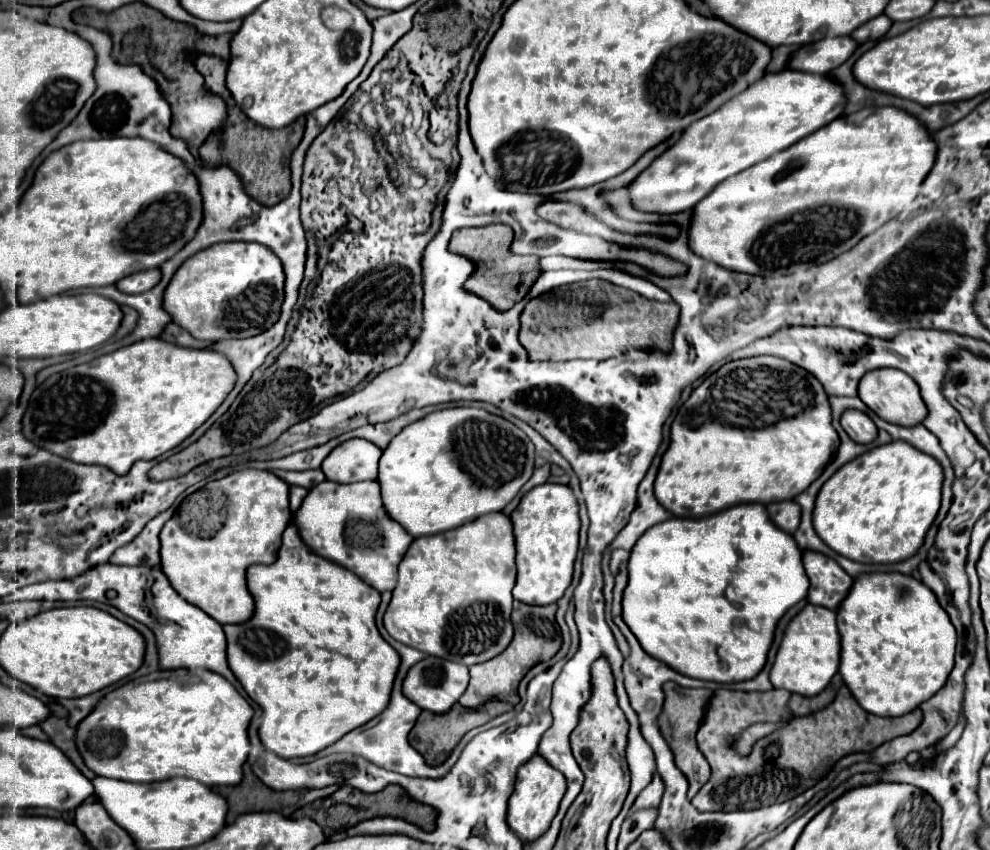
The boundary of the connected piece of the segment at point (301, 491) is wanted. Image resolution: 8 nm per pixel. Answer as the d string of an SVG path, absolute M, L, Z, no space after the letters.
M291 486L291 512L295 514L297 512L297 508L301 506L301 502L303 502L303 498L307 496L307 490L305 488L299 488L299 486Z

